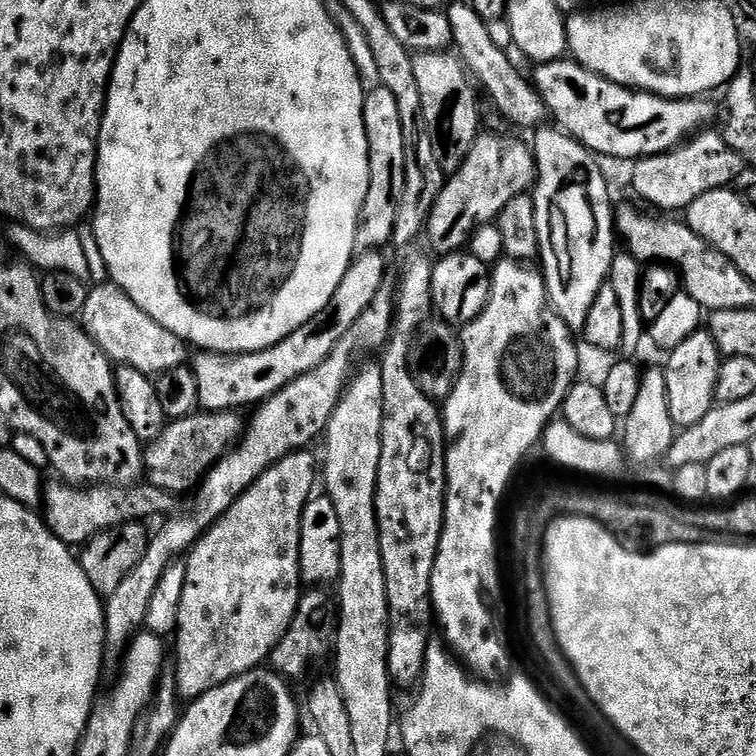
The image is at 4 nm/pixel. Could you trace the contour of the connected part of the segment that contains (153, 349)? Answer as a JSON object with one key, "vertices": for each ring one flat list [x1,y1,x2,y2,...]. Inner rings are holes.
{"vertices":[[111,282,95,285,89,291,82,313,82,327,113,365,142,370,153,378,162,372,185,367,190,360,189,345,166,330,166,326,154,322,146,310,142,310,117,284]]}

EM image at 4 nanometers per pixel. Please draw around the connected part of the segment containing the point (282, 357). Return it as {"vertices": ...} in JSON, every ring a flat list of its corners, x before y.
{"vertices":[[368,250,357,255,346,270,342,282,338,282,338,290,334,290,334,298,310,322,306,322,294,334,282,338,274,346,261,352,206,352,191,361,190,367,198,378,198,398,200,408,205,412,226,412,244,410,247,404,259,406,271,398,275,392,282,390,290,382,294,382,302,374,322,366,326,358,342,342,342,338,362,318,362,310,374,302,374,294,386,283,384,276,384,260,381,253]]}

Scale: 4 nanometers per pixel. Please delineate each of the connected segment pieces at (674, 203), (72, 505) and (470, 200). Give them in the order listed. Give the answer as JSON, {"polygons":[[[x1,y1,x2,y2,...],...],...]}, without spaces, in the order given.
{"polygons":[[[701,130,687,142,657,156,645,156,633,163,632,188,648,204,664,214,683,213,702,194,710,190,732,188,735,180,746,171,743,158,725,142,719,131]],[[67,482,49,483,44,489,42,516,49,530,69,546,83,546,93,536,120,524,147,521,147,516,167,517,175,513,177,497,171,492,144,482,139,486,77,486]],[[487,132,476,137,470,154,466,154,466,162,445,179,438,202,430,210,426,244,428,240,427,247,437,257,461,251,477,230,500,217,510,198,525,195,536,183,536,157,531,147,512,136]]]}

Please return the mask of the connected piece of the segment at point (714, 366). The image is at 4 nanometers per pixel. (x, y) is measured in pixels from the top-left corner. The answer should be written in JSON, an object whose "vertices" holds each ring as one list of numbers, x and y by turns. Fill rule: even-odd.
{"vertices":[[706,330,690,334,682,346,671,349,667,353,668,368,663,369,666,378,666,394,670,406,670,418,675,422,677,429,683,430,702,422,706,414,716,404,716,383,722,357,718,346,714,346,714,338]]}

